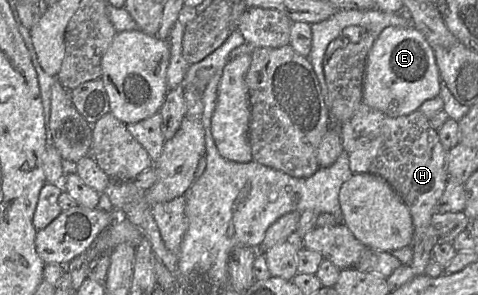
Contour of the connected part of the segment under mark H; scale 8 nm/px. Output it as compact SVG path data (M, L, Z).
M362 102L351 119L339 125L339 134L343 151L348 154L349 167L353 174L370 173L381 176L408 207L414 225L414 236L411 244L413 259L410 266L415 276L425 274L425 268L432 258L434 247L427 237L427 228L448 181L445 164L447 150L442 146L437 130L431 127L430 121L419 110L405 116L389 117Z

